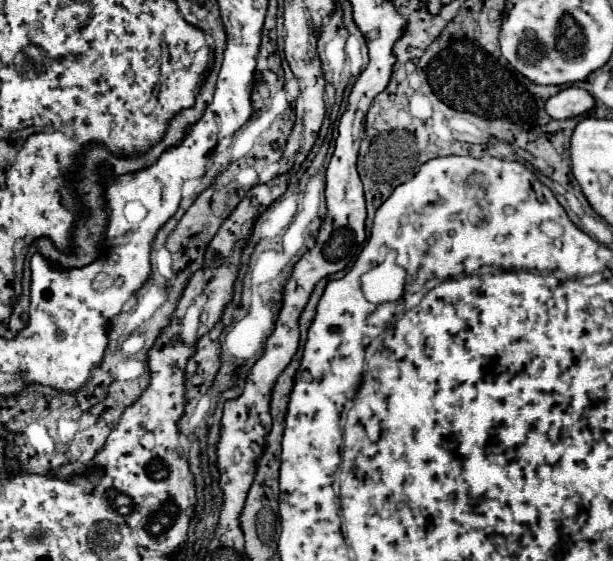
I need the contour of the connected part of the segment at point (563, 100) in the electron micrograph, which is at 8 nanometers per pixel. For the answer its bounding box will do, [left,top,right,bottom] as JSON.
[544,86,594,120]

